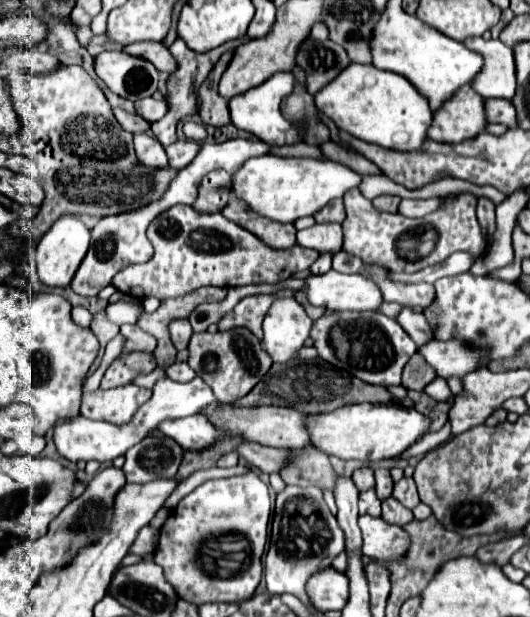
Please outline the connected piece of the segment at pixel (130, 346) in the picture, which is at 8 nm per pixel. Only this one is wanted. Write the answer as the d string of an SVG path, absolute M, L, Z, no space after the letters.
M120 326L120 334L124 336L124 348L120 352L126 354L126 352L136 352L136 350L142 350L142 352L152 352L156 348L156 338L146 334L144 330L140 330L138 326Z

